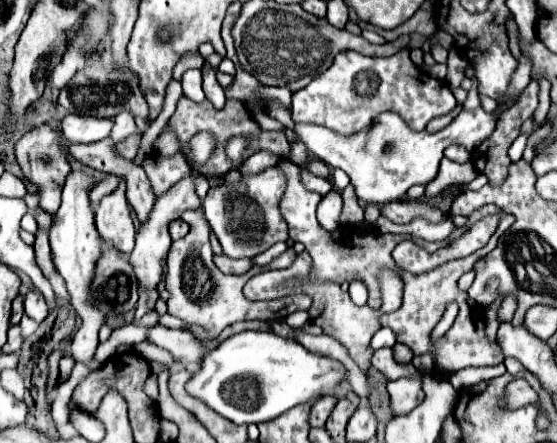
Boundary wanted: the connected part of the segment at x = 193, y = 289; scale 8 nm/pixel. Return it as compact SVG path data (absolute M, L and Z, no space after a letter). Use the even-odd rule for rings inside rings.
M188 210L180 216L186 224L190 224L190 232L172 242L172 248L166 258L166 290L170 292L168 300L168 314L188 322L204 326L210 332L210 338L214 340L226 326L242 320L284 320L288 314L296 310L308 310L312 304L312 298L308 294L294 294L284 296L278 300L268 302L252 302L242 294L242 286L258 272L266 268L250 268L242 276L228 276L222 274L214 262L212 262L212 248L210 248L210 228L202 214L202 210ZM284 310L284 312L282 312Z

